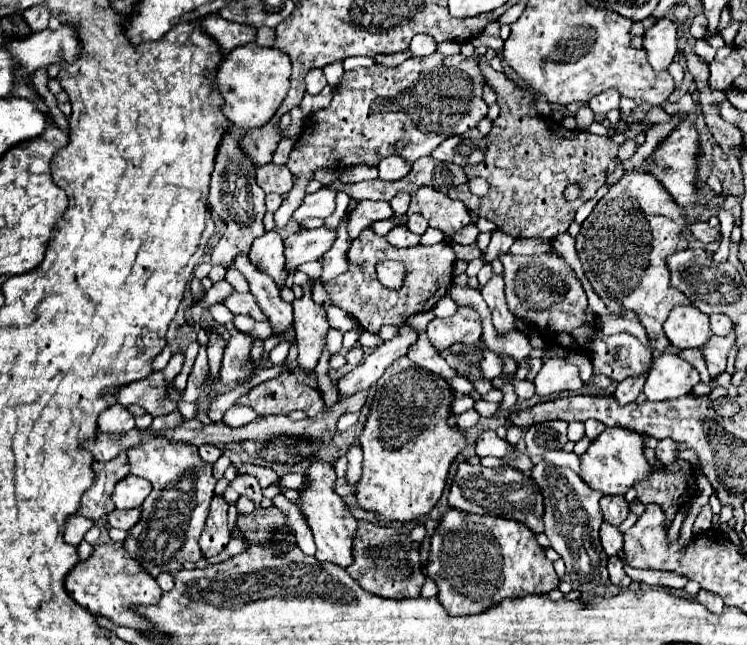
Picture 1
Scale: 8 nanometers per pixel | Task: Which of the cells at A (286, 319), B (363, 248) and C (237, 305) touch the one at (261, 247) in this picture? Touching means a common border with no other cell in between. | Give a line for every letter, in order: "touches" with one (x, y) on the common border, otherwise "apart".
A: touches (263, 272)
B: apart
C: apart

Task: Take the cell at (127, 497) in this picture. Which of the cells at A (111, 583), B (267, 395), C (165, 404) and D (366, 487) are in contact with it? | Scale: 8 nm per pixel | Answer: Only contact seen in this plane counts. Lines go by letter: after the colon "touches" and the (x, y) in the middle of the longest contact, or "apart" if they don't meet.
A: apart
B: apart
C: apart
D: apart

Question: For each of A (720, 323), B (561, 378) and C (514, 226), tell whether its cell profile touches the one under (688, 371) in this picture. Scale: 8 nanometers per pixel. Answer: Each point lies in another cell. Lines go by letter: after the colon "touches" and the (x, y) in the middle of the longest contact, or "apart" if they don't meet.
A: apart
B: apart
C: apart

